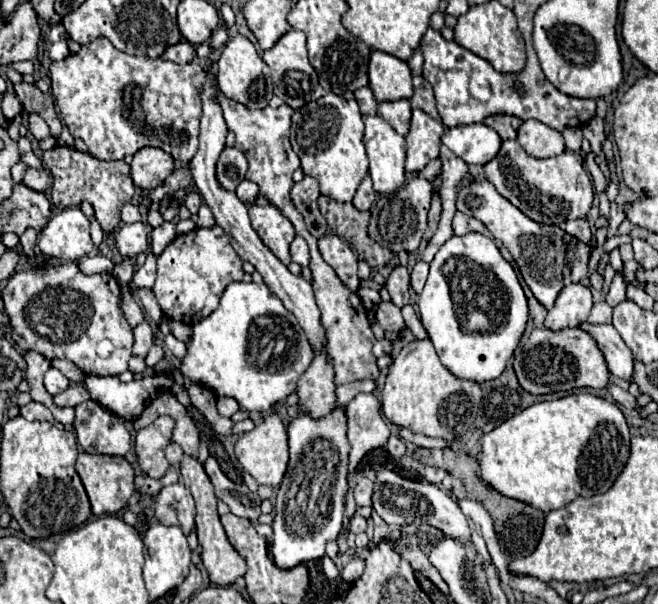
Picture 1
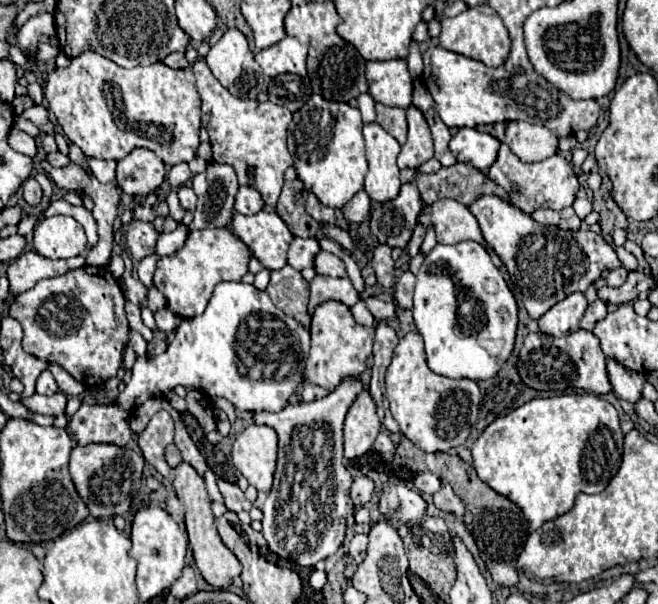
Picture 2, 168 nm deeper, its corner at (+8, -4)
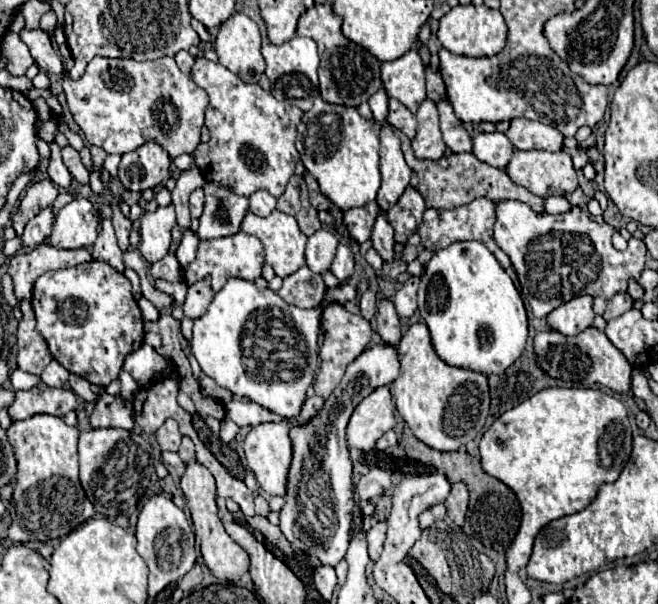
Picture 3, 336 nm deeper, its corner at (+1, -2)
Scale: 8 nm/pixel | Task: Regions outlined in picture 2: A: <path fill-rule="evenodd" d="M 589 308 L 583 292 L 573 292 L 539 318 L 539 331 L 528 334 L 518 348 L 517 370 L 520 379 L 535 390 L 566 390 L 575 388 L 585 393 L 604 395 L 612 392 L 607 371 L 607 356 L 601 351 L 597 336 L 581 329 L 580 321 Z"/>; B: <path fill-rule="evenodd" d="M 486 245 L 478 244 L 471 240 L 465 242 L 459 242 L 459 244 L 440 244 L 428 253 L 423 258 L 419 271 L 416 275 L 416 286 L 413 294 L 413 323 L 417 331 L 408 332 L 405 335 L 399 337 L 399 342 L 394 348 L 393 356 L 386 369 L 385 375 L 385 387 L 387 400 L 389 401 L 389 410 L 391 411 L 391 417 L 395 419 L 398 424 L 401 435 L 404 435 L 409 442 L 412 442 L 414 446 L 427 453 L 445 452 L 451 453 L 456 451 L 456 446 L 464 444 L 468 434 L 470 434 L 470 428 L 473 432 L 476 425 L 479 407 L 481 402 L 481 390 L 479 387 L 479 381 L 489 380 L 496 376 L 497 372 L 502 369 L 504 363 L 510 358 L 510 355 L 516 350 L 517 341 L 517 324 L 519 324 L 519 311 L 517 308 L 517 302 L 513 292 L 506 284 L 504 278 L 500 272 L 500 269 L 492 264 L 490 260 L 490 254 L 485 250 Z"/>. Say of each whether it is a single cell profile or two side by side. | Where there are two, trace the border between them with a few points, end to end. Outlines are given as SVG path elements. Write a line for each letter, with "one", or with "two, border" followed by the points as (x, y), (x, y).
A: two, border (580, 329), (563, 336), (550, 335), (541, 330), (539, 331)
B: two, border (417, 330), (423, 342), (425, 362), (434, 371), (452, 378), (468, 377), (477, 382)

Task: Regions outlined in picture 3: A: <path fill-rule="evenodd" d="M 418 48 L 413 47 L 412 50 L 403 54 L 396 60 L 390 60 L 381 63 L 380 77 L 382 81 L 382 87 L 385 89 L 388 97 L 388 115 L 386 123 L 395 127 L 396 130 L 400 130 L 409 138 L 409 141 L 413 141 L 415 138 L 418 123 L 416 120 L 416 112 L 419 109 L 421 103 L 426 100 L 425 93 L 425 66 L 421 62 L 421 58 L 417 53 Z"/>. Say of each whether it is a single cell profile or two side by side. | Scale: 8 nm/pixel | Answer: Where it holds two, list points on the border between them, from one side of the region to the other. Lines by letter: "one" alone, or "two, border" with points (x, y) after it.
A: two, border (388, 99), (391, 97), (397, 99), (415, 115)

